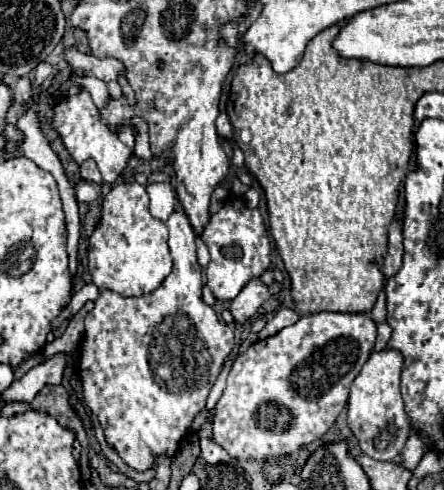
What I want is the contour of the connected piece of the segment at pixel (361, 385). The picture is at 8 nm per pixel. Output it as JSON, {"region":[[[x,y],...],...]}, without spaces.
{"region":[[[394,349],[372,353],[350,389],[348,427],[352,429],[362,453],[370,455],[376,461],[394,461],[394,457],[400,455],[406,439],[412,433],[400,397],[402,361],[402,353]]]}

